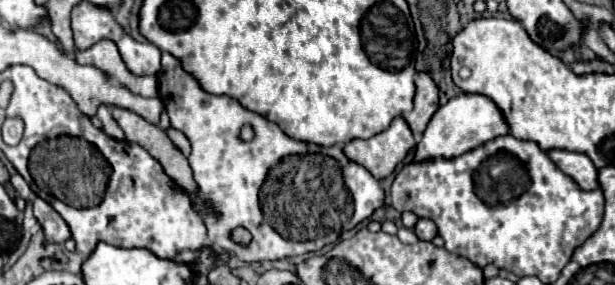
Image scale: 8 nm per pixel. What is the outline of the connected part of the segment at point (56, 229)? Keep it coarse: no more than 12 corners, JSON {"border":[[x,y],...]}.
{"border":[[33,200],[33,214],[49,242],[71,236],[65,220],[49,202]]}

